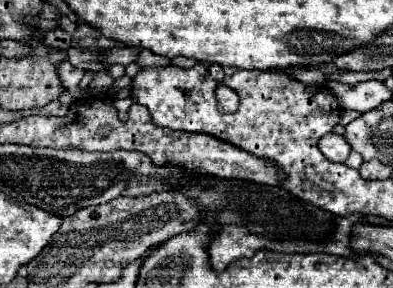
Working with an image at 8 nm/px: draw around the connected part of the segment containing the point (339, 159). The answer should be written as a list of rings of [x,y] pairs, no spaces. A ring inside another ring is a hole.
[[[336,133],[324,135],[318,143],[318,149],[322,151],[322,155],[326,159],[336,161],[336,163],[344,163],[348,153],[350,153],[350,145],[346,143],[346,139],[342,135],[336,135]]]

